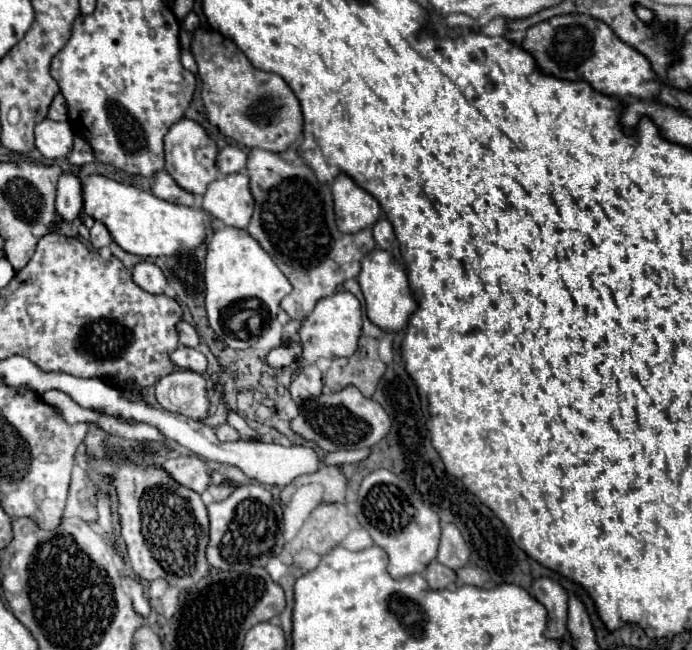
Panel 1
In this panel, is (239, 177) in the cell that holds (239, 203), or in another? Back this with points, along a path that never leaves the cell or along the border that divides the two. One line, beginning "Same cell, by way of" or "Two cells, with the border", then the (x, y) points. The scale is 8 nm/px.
Same cell, by way of (233, 190)

